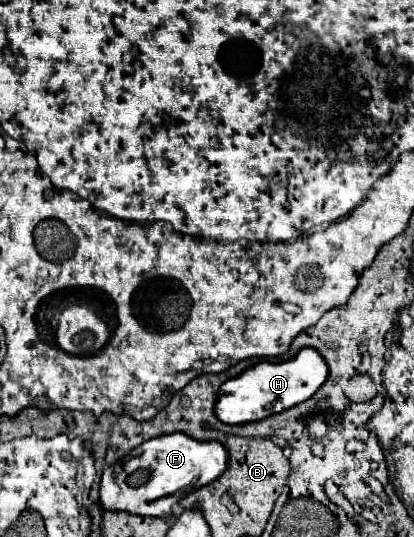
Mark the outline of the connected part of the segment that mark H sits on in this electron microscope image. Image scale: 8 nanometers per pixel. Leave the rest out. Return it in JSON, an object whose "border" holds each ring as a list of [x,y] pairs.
{"border":[[[302,347],[296,357],[284,363],[258,363],[238,377],[232,377],[220,387],[218,403],[214,407],[220,421],[228,425],[260,421],[272,413],[280,413],[292,405],[310,399],[328,379],[328,365],[312,347]]]}

